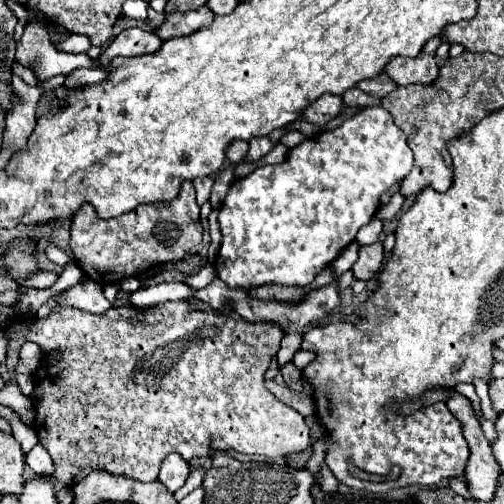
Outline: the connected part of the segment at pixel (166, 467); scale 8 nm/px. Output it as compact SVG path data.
M169 455L161 465L157 481L161 481L169 493L175 493L179 487L183 487L187 475L189 475L189 463L181 461L181 457L177 455Z

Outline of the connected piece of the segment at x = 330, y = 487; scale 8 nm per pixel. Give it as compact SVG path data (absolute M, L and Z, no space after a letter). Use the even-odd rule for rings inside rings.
M327 467L321 469L321 489L325 493L335 493L337 491L337 479L333 477L333 473Z

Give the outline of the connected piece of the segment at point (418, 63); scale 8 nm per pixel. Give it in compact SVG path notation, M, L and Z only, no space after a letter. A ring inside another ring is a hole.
M419 53L417 57L393 57L389 59L385 73L389 73L389 77L397 83L397 85L413 85L413 83L421 83L421 85L429 85L437 79L439 75L439 67L433 55L427 53Z

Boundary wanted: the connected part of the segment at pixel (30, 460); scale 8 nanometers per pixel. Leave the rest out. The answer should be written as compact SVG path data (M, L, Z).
M37 443L27 455L25 455L25 463L27 467L37 475L37 477L51 477L55 467L53 467L53 461L49 457L49 453L45 451L45 447L41 443Z

